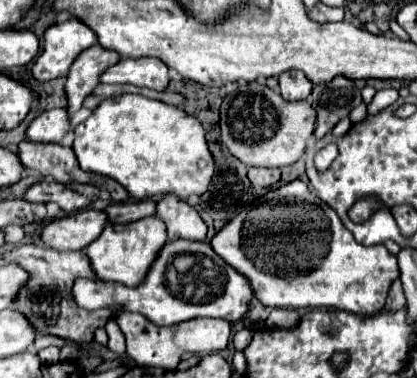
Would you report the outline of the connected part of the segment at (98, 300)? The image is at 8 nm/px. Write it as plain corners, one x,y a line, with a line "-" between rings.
176,239
168,241
158,251
146,279
138,287
126,287
122,283
110,283
102,279
78,279
72,287
74,301
86,311
98,309
122,309
128,313
140,313
154,325
178,325
196,317
220,317
226,321
238,321
246,315
248,303
254,297
252,287
238,271
216,255
206,241

